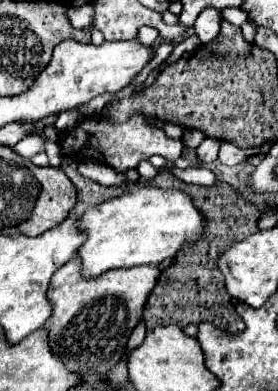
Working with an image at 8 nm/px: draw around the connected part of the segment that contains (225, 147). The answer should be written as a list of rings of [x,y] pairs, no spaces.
[[[223,141],[221,143],[221,151],[219,151],[219,161],[225,163],[225,165],[239,165],[255,155],[259,155],[261,149],[259,147],[251,147],[251,149],[239,149],[237,145],[233,143],[227,143]]]

